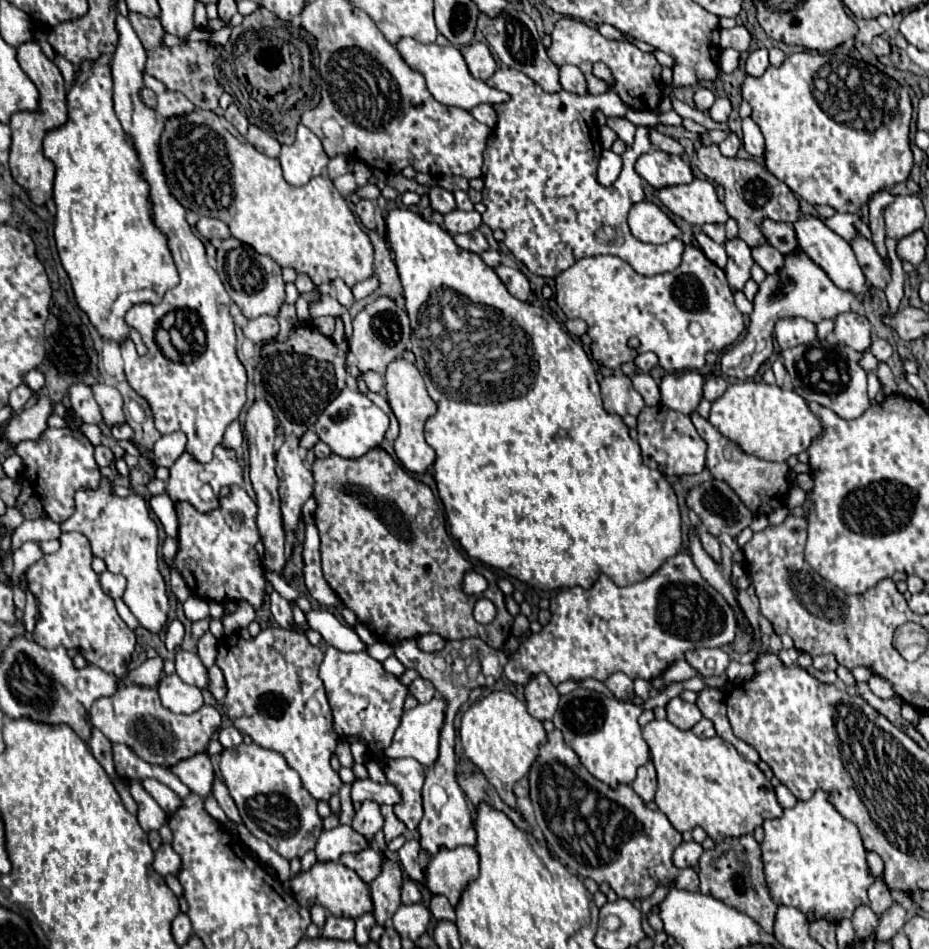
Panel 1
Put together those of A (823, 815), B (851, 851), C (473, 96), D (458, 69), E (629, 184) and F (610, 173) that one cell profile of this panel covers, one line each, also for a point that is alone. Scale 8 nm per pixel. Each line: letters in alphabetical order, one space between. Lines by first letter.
A B
C D
E
F

